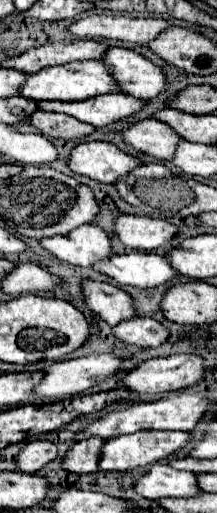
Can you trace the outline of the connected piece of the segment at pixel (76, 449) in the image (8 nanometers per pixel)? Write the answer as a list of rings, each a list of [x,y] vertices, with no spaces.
[[[86,439],[72,445],[62,457],[62,469],[68,473],[96,473],[96,455],[100,455],[100,441],[104,439]]]

